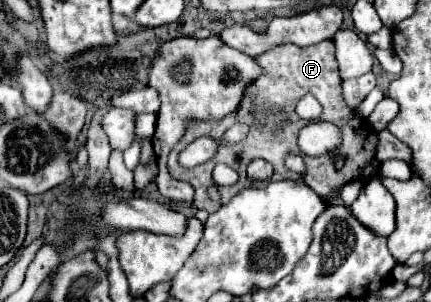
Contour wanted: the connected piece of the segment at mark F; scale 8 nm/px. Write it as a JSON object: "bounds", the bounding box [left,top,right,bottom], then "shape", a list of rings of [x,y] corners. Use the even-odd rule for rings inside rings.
{"bounds":[169,40,377,212],"shape":[[[331,40],[319,42],[319,44],[309,46],[309,48],[299,48],[299,46],[293,46],[293,44],[277,46],[277,48],[269,50],[269,52],[265,52],[265,54],[257,56],[257,62],[263,68],[263,76],[245,90],[245,98],[243,98],[239,110],[235,114],[219,120],[219,122],[199,122],[199,124],[191,124],[189,130],[187,130],[187,134],[183,136],[183,140],[169,154],[169,170],[171,170],[171,176],[177,178],[177,180],[187,180],[189,184],[193,184],[193,188],[195,188],[195,202],[193,204],[197,208],[207,210],[207,212],[215,212],[219,206],[227,204],[241,190],[243,176],[245,176],[245,168],[255,158],[263,158],[269,164],[273,164],[273,168],[275,168],[273,180],[301,180],[307,186],[311,186],[323,200],[327,200],[329,194],[339,192],[347,182],[359,178],[361,172],[363,172],[363,168],[367,164],[371,164],[371,160],[375,158],[375,152],[377,152],[377,132],[373,130],[373,126],[367,124],[365,118],[361,118],[343,100],[343,94],[341,94],[341,76],[339,76],[339,66],[337,66],[337,60],[335,60],[335,46],[333,46]],[[305,94],[313,94],[323,104],[323,112],[319,116],[319,122],[331,122],[331,124],[335,124],[341,130],[343,154],[349,156],[349,160],[345,160],[345,174],[339,174],[333,168],[333,162],[331,162],[329,154],[323,154],[323,156],[307,156],[307,154],[303,154],[299,150],[299,146],[297,146],[299,130],[303,126],[307,126],[309,122],[297,116],[295,104]],[[233,122],[245,122],[249,126],[249,134],[247,134],[247,140],[245,140],[245,146],[247,148],[245,148],[245,154],[241,154],[239,160],[235,160],[235,152],[231,152],[231,154],[229,152],[219,152],[213,160],[209,160],[205,164],[199,164],[195,168],[181,168],[181,164],[177,160],[179,160],[179,152],[187,144],[191,144],[193,140],[197,140],[199,136],[213,136],[213,138],[219,136],[221,138],[223,132]],[[289,154],[297,154],[297,156],[301,156],[305,160],[305,164],[307,164],[307,174],[305,176],[295,174],[295,172],[291,172],[291,170],[285,168],[285,158]],[[219,162],[223,162],[223,164],[231,166],[233,170],[237,170],[239,176],[241,176],[241,180],[235,186],[221,186],[221,196],[223,198],[217,204],[217,202],[211,202],[207,198],[205,188],[209,184],[213,184],[211,172],[213,172],[215,164],[219,164]]]}

